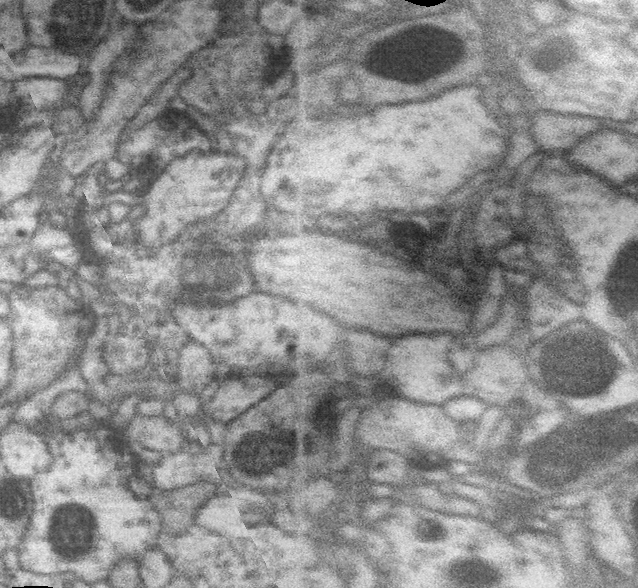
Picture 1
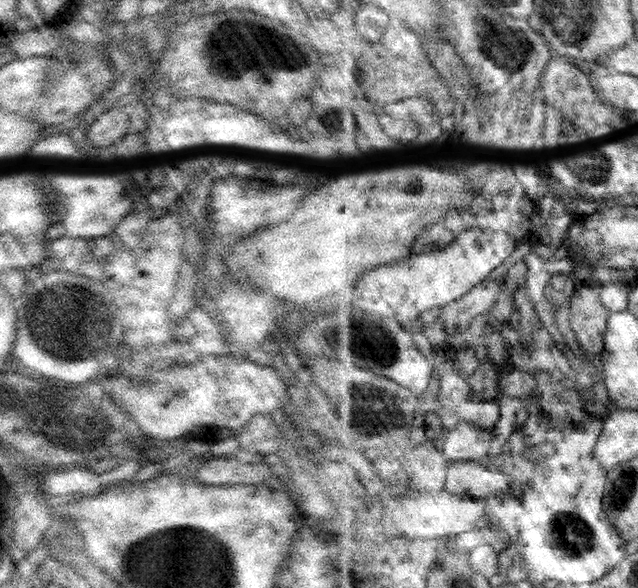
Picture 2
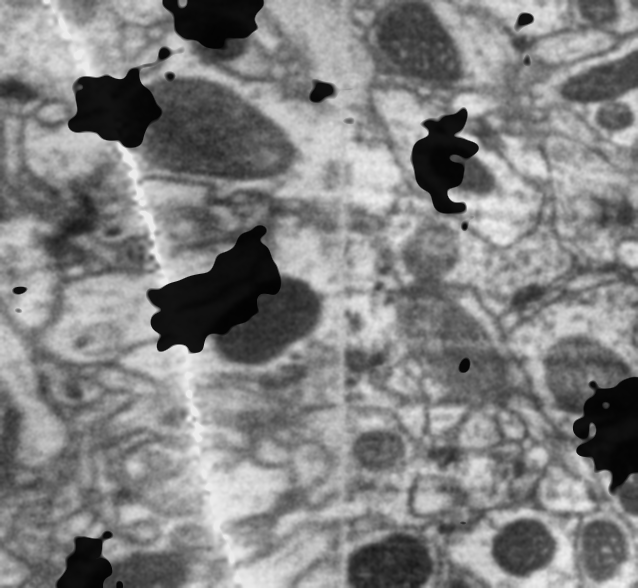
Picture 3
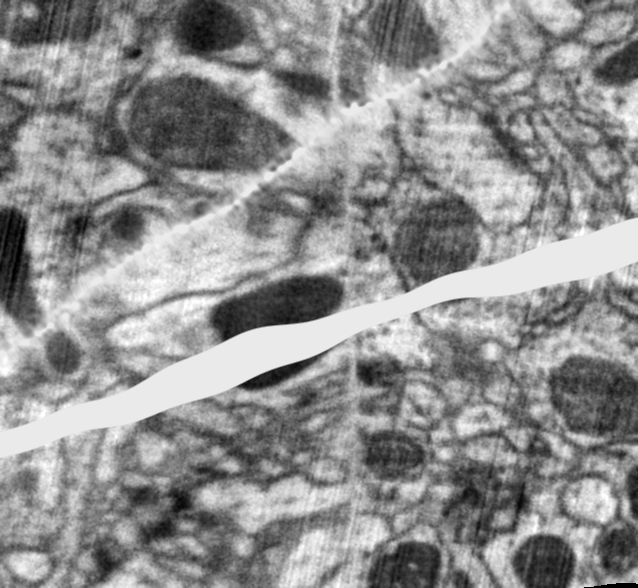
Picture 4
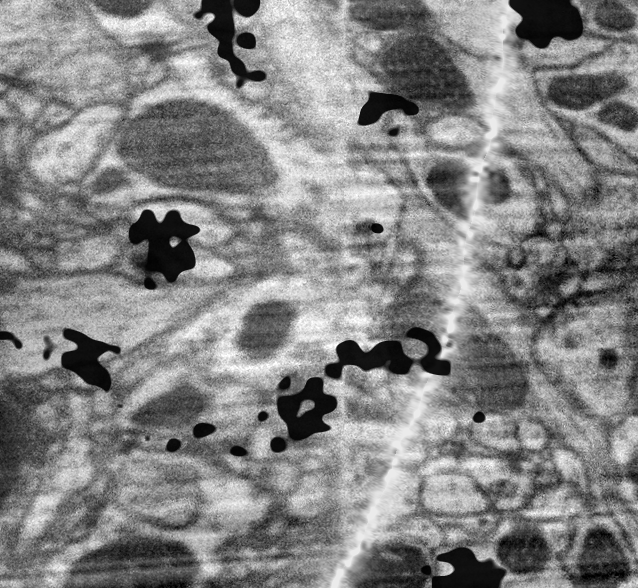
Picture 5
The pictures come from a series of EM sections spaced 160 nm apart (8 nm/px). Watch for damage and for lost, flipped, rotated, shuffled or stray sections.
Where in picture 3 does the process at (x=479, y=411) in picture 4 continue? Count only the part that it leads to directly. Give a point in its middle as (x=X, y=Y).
(x=449, y=415)

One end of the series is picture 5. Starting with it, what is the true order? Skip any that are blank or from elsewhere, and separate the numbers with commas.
5, 3, 4, 1, 2

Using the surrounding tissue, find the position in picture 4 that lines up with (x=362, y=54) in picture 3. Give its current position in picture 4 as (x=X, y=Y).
(x=355, y=52)

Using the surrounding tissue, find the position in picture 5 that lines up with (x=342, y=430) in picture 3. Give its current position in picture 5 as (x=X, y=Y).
(x=343, y=451)

